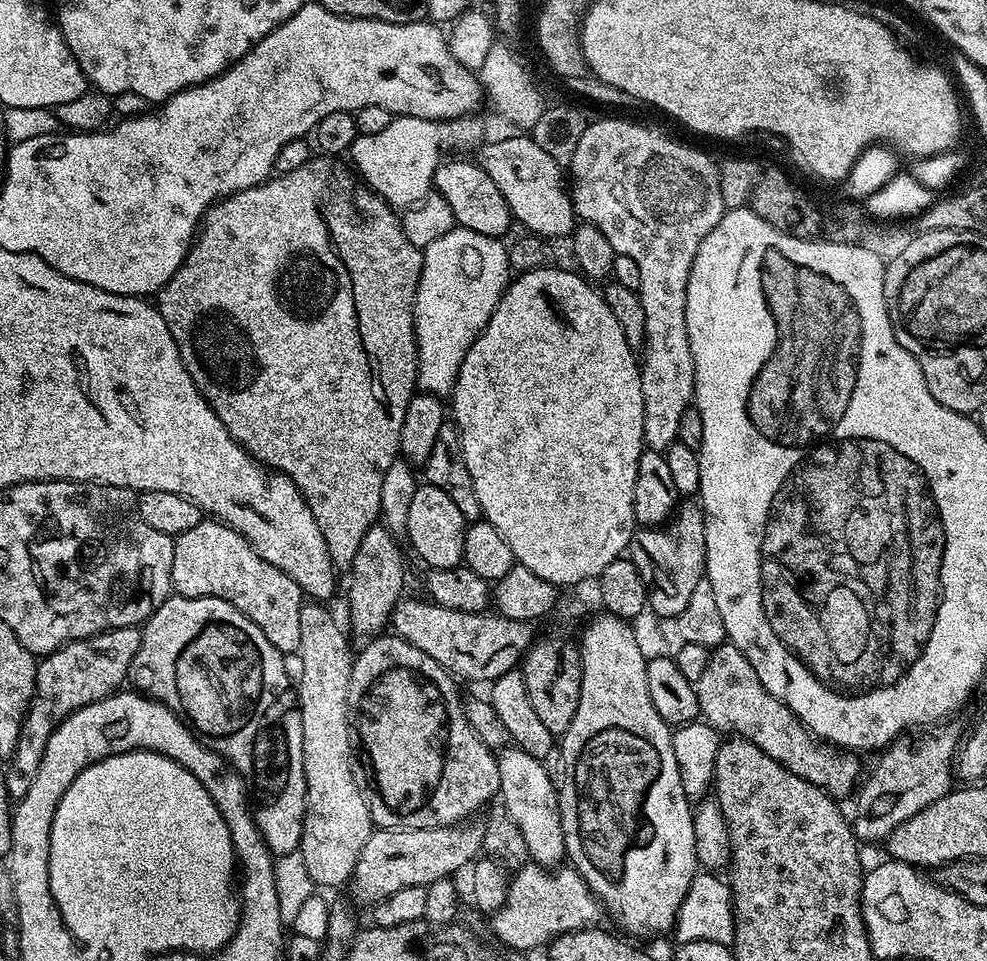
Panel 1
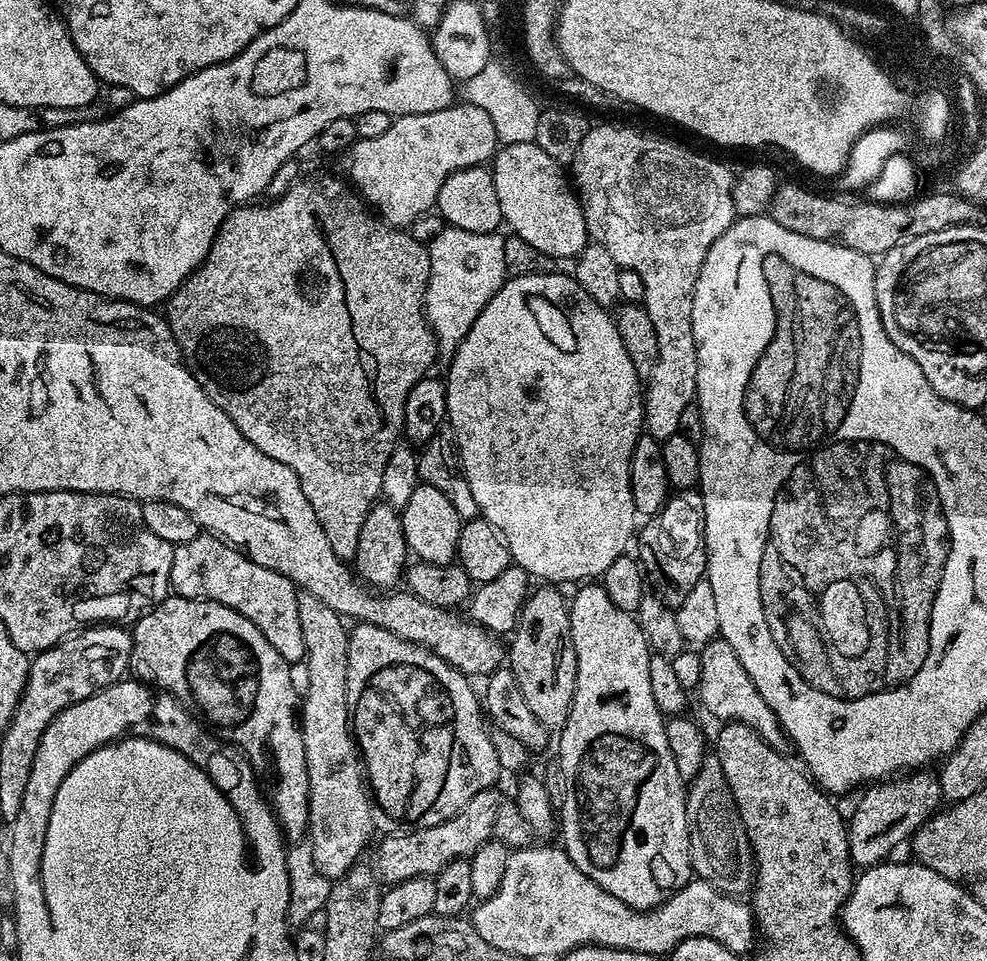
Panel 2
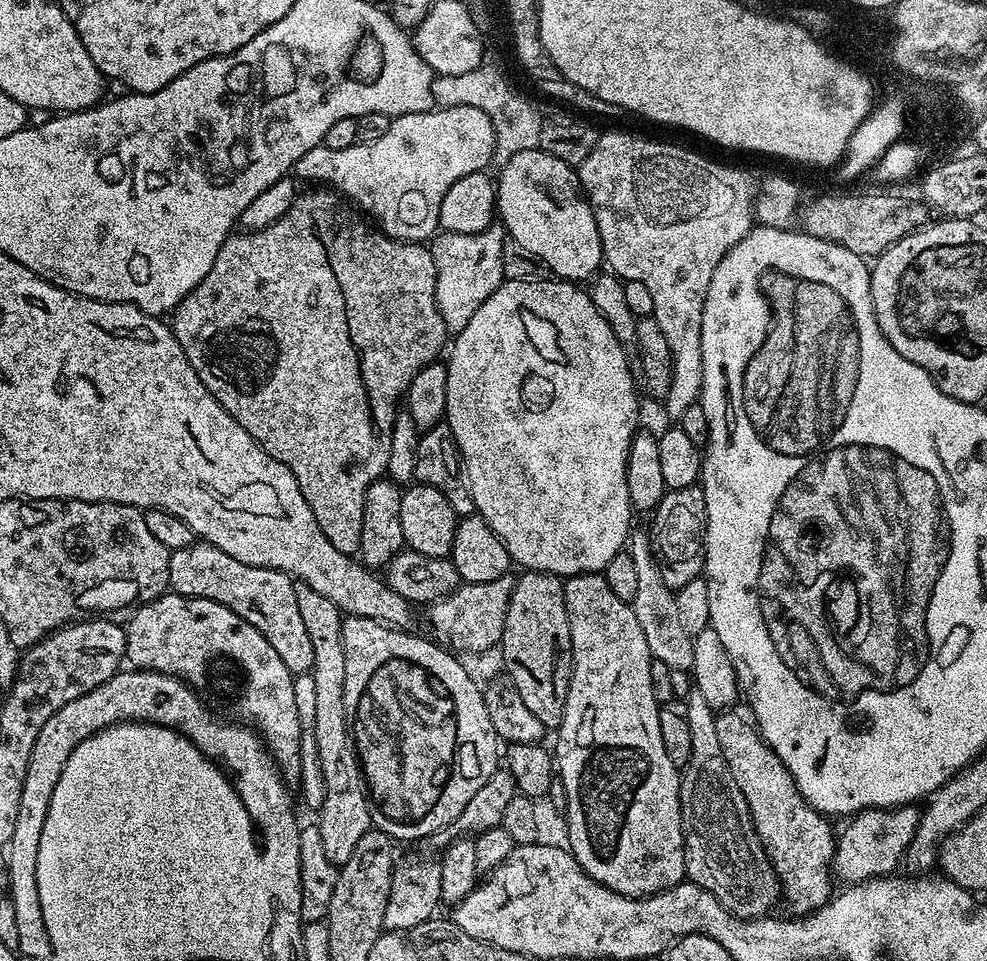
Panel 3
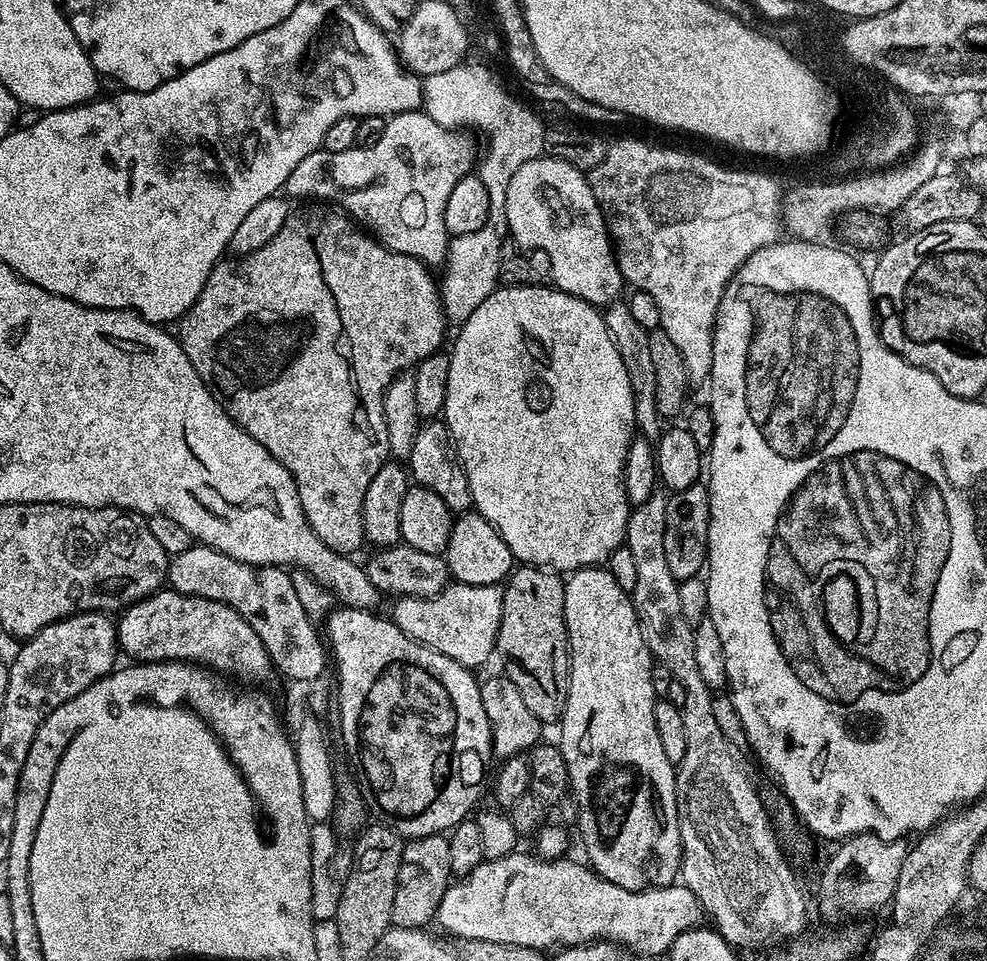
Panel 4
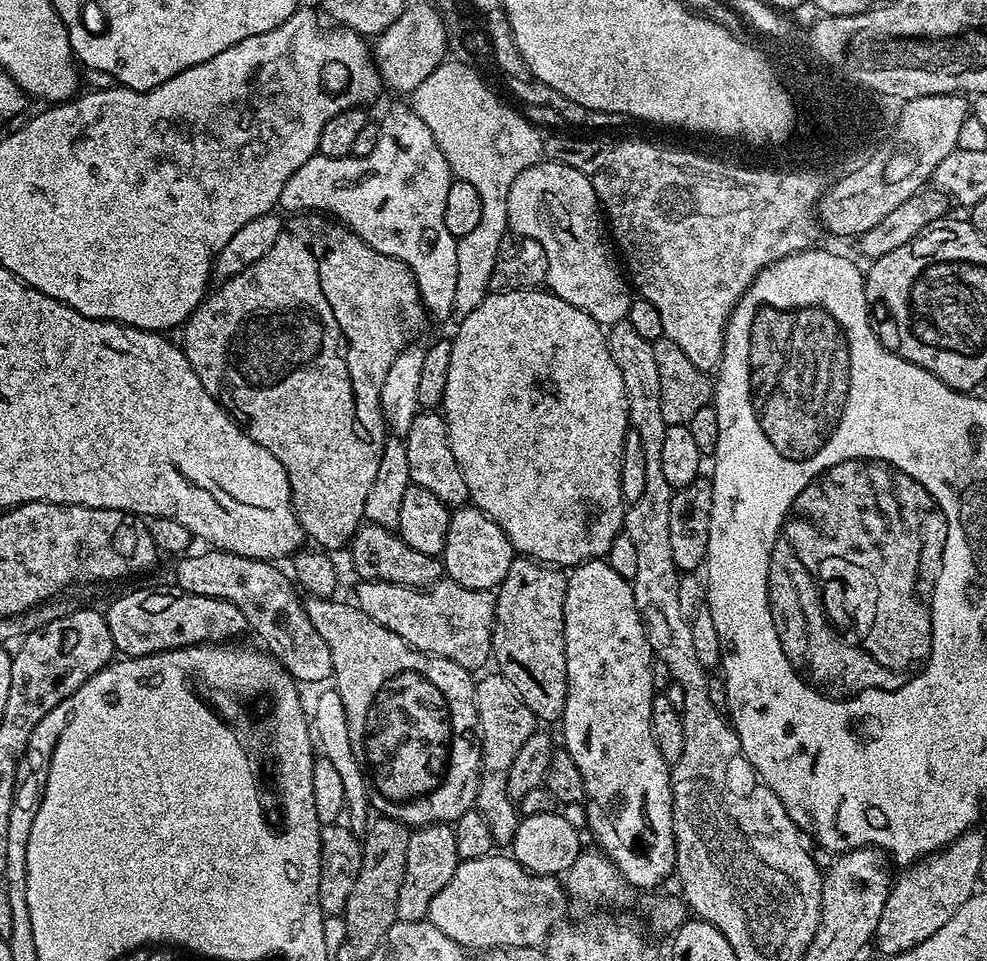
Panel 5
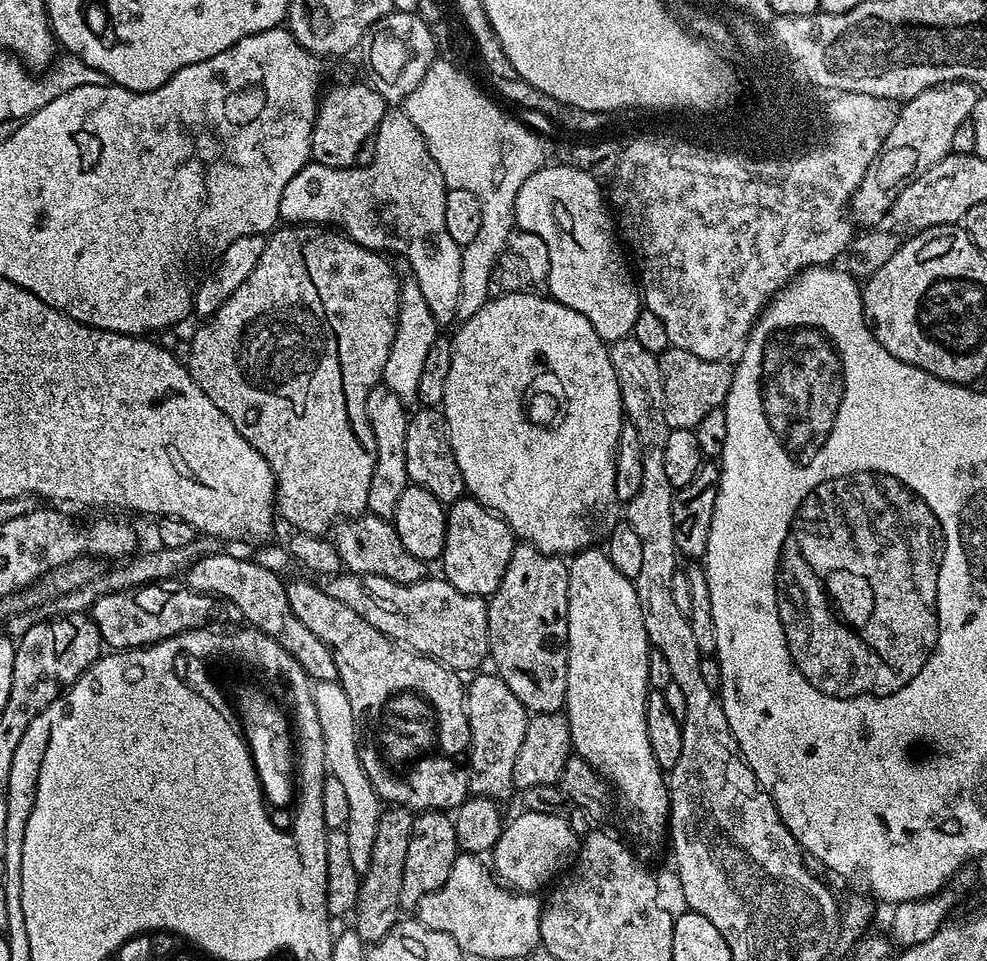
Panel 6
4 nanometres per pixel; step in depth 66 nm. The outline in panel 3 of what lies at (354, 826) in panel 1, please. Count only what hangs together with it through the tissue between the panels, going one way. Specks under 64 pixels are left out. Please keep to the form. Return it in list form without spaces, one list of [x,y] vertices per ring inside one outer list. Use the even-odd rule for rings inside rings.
[[[306,582],[294,583],[294,598],[302,613],[310,646],[314,646],[314,738],[318,742],[318,762],[324,775],[324,801],[318,809],[318,825],[326,858],[334,865],[348,861],[354,854],[354,846],[373,827],[368,809],[366,785],[360,771],[360,758],[356,754],[356,743],[352,740],[350,721],[344,709],[344,683],[346,682],[346,652],[342,650],[342,622],[344,616],[330,602],[330,598],[318,594],[318,590],[306,586]]]

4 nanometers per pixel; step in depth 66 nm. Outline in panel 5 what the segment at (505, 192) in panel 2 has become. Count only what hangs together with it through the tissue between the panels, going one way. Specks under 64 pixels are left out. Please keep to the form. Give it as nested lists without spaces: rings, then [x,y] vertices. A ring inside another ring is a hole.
[[[541,162],[522,170],[518,178],[514,178],[514,186],[510,186],[508,227],[513,233],[517,232],[517,237],[533,239],[546,250],[549,259],[546,284],[554,295],[570,302],[570,306],[578,306],[578,310],[590,314],[590,318],[597,320],[601,326],[627,321],[634,296],[617,257],[615,260],[611,256],[613,245],[606,231],[606,220],[602,215],[600,199],[596,196],[589,177],[570,166],[551,162]]]

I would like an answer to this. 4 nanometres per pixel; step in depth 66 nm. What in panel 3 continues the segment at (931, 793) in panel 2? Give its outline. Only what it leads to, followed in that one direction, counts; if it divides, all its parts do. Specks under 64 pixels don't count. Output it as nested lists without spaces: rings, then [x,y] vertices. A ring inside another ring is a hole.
[[[901,806],[898,808],[890,808],[890,809],[866,808],[864,809],[863,812],[856,813],[855,816],[851,817],[851,819],[849,819],[847,823],[845,823],[848,825],[845,826],[844,833],[842,831],[839,833],[838,839],[836,841],[836,858],[834,861],[835,875],[839,877],[839,879],[841,876],[841,878],[845,880],[843,882],[845,885],[853,886],[856,884],[863,883],[864,880],[873,880],[876,876],[887,876],[889,874],[895,873],[897,869],[899,869],[896,867],[898,867],[900,864],[900,856],[902,860],[902,853],[905,851],[905,849],[907,849],[908,845],[911,844],[912,839],[914,838],[914,834],[916,833],[916,827],[918,827],[920,824],[921,815],[922,815],[921,809],[916,806]]]

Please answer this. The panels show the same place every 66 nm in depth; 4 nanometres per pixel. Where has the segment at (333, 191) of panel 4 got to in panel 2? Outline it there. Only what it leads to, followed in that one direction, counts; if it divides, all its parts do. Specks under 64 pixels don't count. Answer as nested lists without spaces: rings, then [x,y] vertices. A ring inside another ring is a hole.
[[[467,102],[453,103],[450,108],[434,110],[430,114],[410,114],[395,117],[390,130],[378,138],[356,139],[346,155],[347,179],[351,187],[392,227],[409,227],[416,218],[435,207],[442,182],[460,168],[479,168],[487,165],[498,151],[494,122],[486,110]]]

